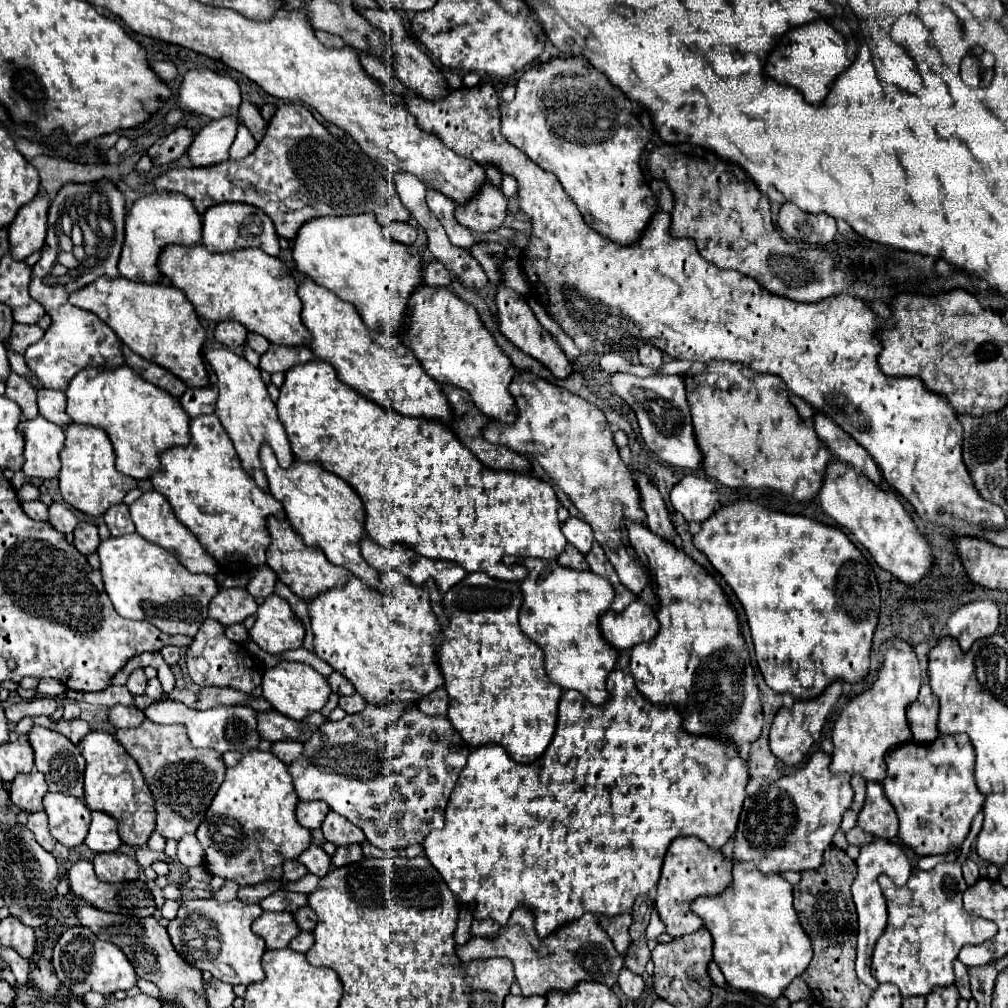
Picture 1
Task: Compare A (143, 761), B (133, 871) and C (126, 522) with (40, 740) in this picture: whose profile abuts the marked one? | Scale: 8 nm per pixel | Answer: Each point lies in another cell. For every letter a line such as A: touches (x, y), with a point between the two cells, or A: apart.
A: apart
B: apart
C: apart

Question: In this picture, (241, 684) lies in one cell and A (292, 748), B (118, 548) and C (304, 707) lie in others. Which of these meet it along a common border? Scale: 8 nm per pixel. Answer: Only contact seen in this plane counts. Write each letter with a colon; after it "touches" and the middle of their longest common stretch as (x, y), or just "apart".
A: apart
B: touches (200, 627)
C: touches (261, 678)

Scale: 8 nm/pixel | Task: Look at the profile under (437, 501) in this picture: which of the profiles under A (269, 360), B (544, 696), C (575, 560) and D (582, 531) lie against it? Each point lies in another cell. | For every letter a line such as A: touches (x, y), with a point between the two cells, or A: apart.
A: touches (299, 363)
B: touches (494, 577)
C: touches (562, 551)
D: touches (563, 533)

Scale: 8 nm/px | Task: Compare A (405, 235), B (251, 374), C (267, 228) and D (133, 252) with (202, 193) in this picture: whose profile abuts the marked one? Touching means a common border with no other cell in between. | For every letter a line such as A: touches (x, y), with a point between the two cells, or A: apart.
A: touches (396, 220)
B: apart
C: touches (251, 205)
D: touches (185, 197)

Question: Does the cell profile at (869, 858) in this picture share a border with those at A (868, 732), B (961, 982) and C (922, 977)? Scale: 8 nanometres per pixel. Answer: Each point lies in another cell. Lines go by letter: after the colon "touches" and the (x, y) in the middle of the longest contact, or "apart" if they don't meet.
A: apart
B: apart
C: touches (886, 915)

